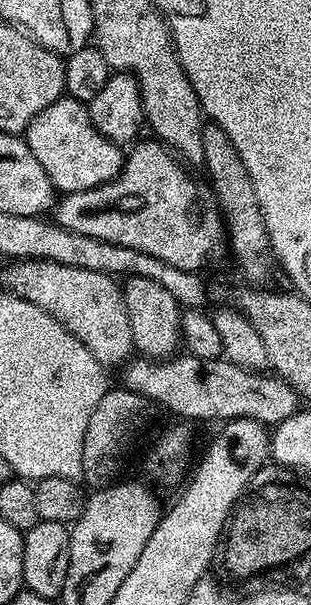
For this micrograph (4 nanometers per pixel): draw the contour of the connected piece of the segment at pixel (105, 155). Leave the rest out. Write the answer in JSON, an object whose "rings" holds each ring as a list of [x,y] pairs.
{"rings":[[[56,99],[43,113],[30,121],[23,132],[25,144],[34,153],[47,177],[58,192],[87,191],[104,183],[110,183],[125,164],[126,152],[118,144],[103,137],[95,129],[89,116],[89,108],[77,99]]]}

